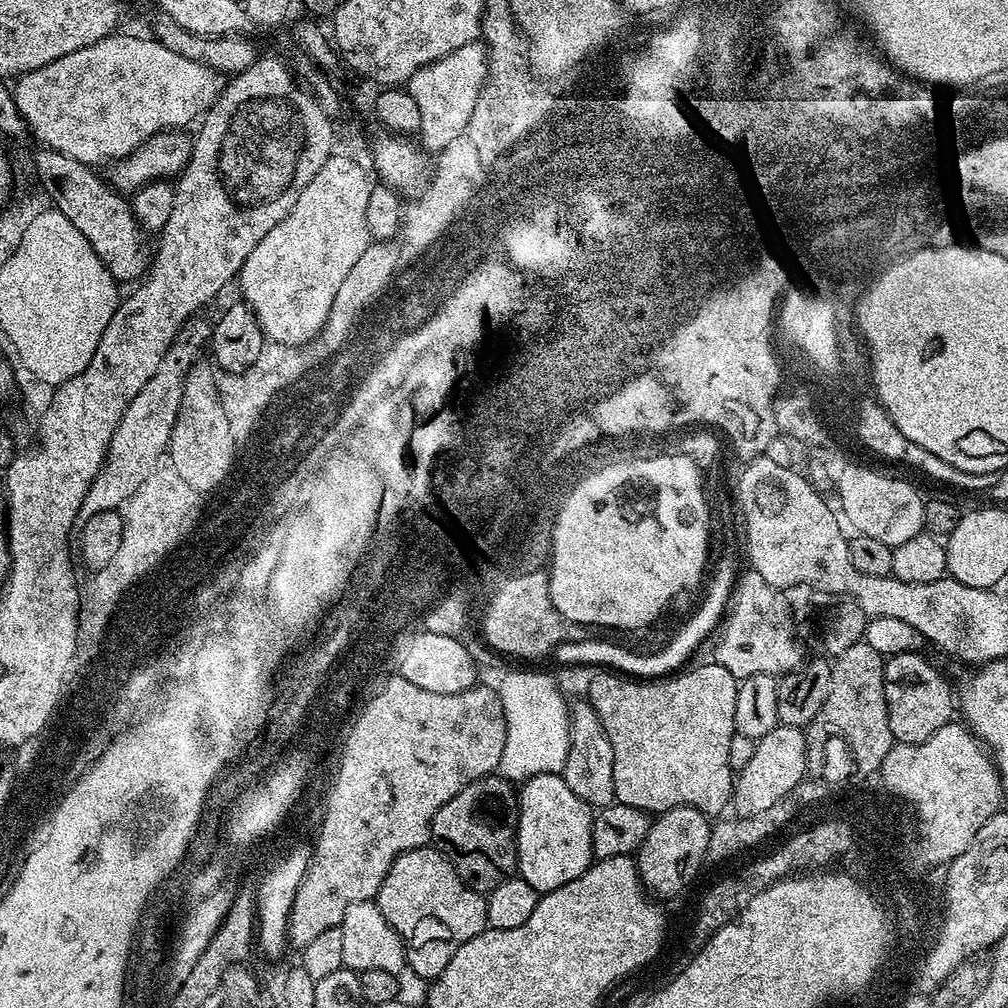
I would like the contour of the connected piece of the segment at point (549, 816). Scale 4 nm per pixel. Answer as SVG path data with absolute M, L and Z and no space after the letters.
M551 772L550 774L538 774L529 780L523 781L518 792L520 817L516 823L516 866L519 876L534 890L541 894L553 892L566 882L574 882L574 878L581 876L594 862L592 850L592 817L593 809L589 808L570 786L566 786L563 775Z

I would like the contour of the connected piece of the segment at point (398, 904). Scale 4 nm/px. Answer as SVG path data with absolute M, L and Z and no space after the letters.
M432 846L400 853L377 890L374 903L404 941L404 958L410 972L412 968L413 974L425 982L442 975L458 946L488 927L487 899L465 884L448 857Z

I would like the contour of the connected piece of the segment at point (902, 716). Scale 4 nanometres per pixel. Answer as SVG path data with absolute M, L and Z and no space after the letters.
M923 651L903 652L897 656L889 656L884 662L884 689L886 690L886 710L890 718L892 738L898 744L921 744L934 734L934 730L942 730L952 719L954 712L954 688L940 677L940 672L924 657Z

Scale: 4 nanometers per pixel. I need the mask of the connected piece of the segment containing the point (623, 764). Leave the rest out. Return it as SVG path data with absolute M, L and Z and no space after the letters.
M715 662L700 664L697 668L689 667L679 674L669 675L667 678L657 679L655 682L645 682L640 678L629 678L627 675L617 674L611 670L597 671L596 677L588 684L586 699L598 714L602 726L606 730L606 738L610 738L610 750L614 750L614 794L615 803L634 806L638 810L649 814L659 814L668 812L671 808L697 808L709 818L716 818L725 807L729 807L732 799L732 785L734 783L734 773L728 764L730 754L730 738L736 733L734 726L734 702L736 701L737 679L726 670L726 666Z

